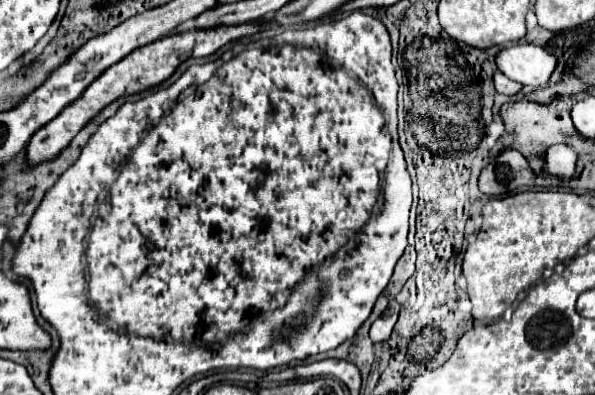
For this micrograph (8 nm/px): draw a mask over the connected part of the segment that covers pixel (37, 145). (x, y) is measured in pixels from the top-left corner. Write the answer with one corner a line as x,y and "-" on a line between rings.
256,23
214,27
214,29
192,29
192,31
184,31
184,33
172,33
150,45
138,47
136,51
126,55
126,59
122,59
120,63
114,63
102,75
98,75
96,83
92,83
92,87
88,87
84,91
84,95
80,95
80,99
72,101
60,115
56,115
50,123
46,123
40,131
36,131
32,135
32,139
28,141
26,149
24,149
28,165
40,165
44,161
54,161
70,145
70,141
80,133
80,129
86,123
90,123
94,119
94,115
98,115
104,107
108,107
118,97
148,91
148,89
160,85
162,81
166,81
174,73
174,71
166,71
166,69
176,69
182,61
192,59
192,57
208,57
214,51
218,51
222,45
226,45
242,35
252,35
256,31
258,31

